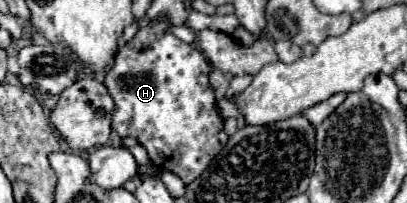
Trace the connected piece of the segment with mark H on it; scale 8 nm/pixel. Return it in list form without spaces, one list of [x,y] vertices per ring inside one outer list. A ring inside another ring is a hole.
[[[159,16],[153,26],[141,28],[135,34],[135,38],[115,54],[115,64],[103,80],[115,102],[113,130],[121,138],[137,138],[161,170],[169,170],[181,176],[185,182],[195,180],[227,142],[227,134],[223,134],[223,120],[215,110],[215,96],[207,82],[209,70],[211,66],[205,60],[203,52],[195,44],[185,44],[179,38],[175,38],[167,30],[163,16]]]

